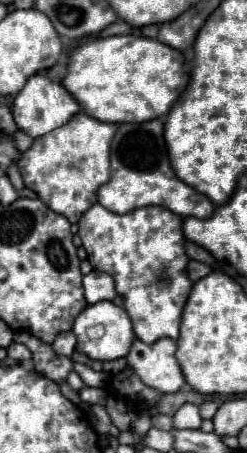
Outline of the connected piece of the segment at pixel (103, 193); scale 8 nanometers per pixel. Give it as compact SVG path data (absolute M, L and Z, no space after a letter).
M152 119L146 123L122 123L112 139L112 177L98 189L98 203L112 213L128 213L132 209L160 205L170 209L180 217L200 217L212 215L214 205L208 197L180 181L166 157L166 143L162 137L162 119Z

